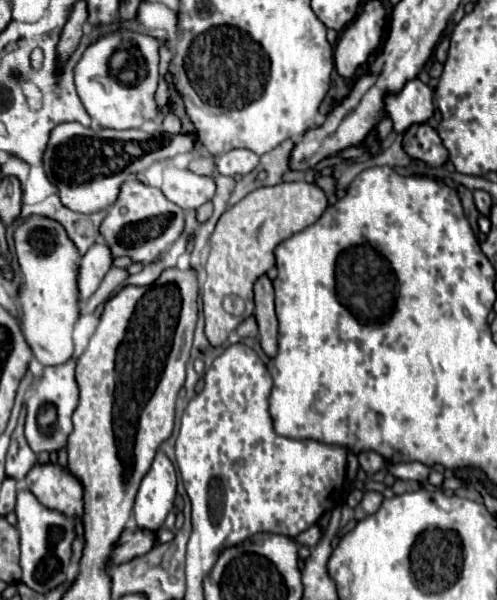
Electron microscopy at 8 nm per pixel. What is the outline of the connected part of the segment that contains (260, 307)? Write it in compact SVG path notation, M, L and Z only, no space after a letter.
M262 275L254 283L254 317L258 321L260 345L262 351L272 359L276 355L276 335L278 335L278 319L274 313L274 287L272 281Z

